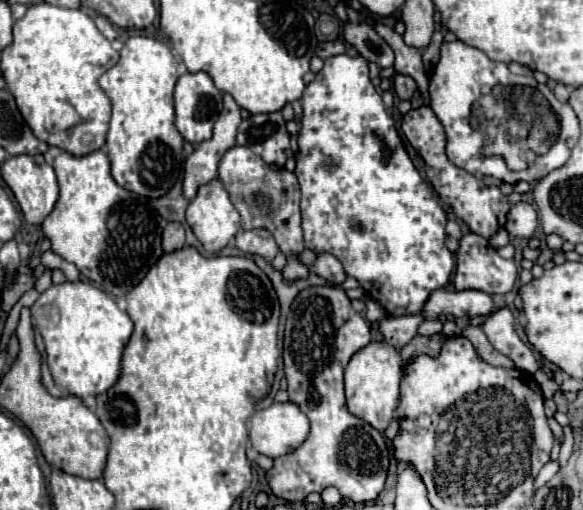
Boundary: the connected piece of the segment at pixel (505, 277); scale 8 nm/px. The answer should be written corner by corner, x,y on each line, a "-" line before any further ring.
466,234
460,240
460,252
456,254
456,290
480,290
486,294
506,294
512,290
514,280
518,276
518,268
514,260
506,260
498,256
498,252
488,244
486,238
478,234

